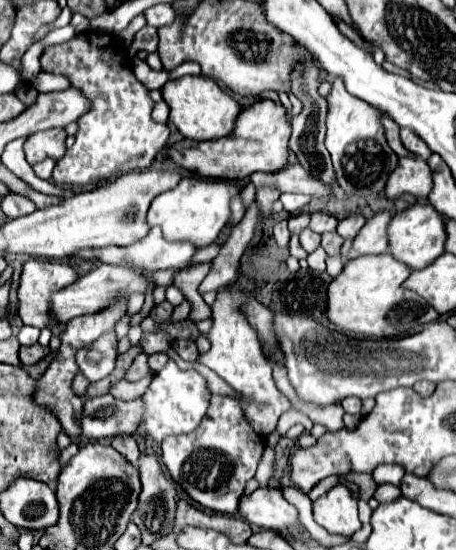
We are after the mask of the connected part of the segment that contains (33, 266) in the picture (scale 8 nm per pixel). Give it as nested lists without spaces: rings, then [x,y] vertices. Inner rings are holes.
[[[28,259],[22,265],[22,275],[20,275],[20,285],[18,285],[18,315],[24,325],[30,327],[48,327],[52,331],[62,331],[58,323],[52,321],[48,303],[50,303],[50,293],[62,287],[68,287],[70,283],[76,281],[76,271],[60,261],[50,261],[50,259]]]

